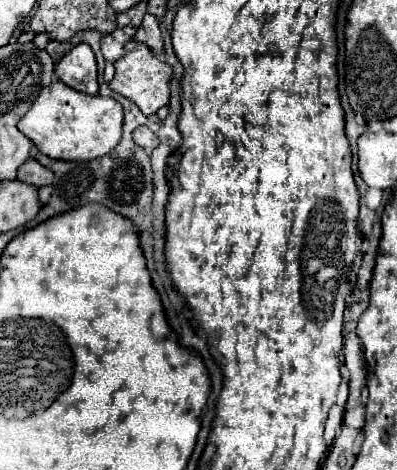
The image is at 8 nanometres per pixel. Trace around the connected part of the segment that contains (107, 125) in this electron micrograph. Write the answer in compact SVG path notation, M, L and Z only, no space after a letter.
M63 82L47 86L17 128L47 156L59 160L93 160L109 154L121 140L123 106L113 98L89 96L77 92Z

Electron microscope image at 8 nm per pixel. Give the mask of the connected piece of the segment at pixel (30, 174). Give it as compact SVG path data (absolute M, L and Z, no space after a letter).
M29 158L17 172L17 180L27 182L27 184L35 184L35 186L47 186L53 182L53 170L45 168L43 164L39 164L35 158Z

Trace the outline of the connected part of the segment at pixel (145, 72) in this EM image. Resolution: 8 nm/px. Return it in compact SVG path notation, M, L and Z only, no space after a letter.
M131 40L125 44L125 56L115 62L115 78L109 86L111 86L111 90L115 90L115 92L123 94L125 98L129 98L131 102L135 102L145 116L151 116L151 114L157 114L157 110L169 102L171 76L173 76L173 68L167 62L159 60L153 54L153 50L149 46L145 46L143 42Z

